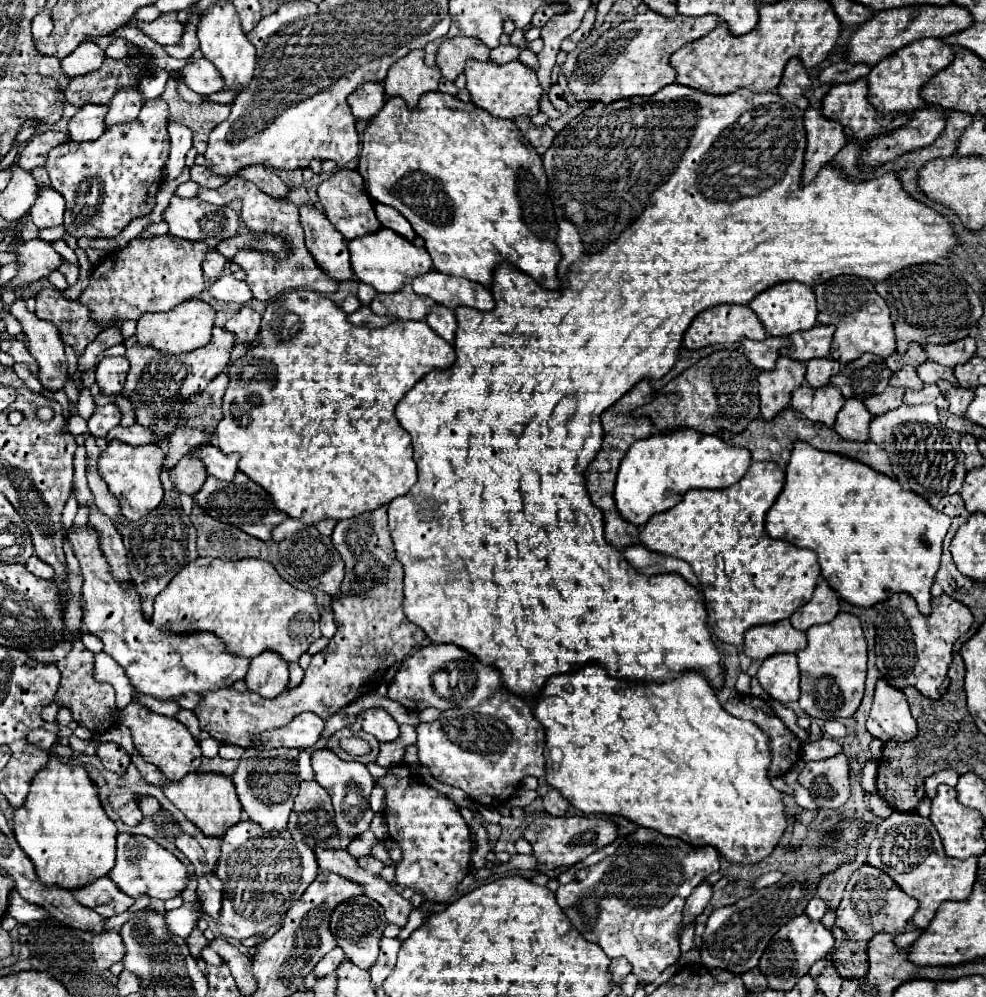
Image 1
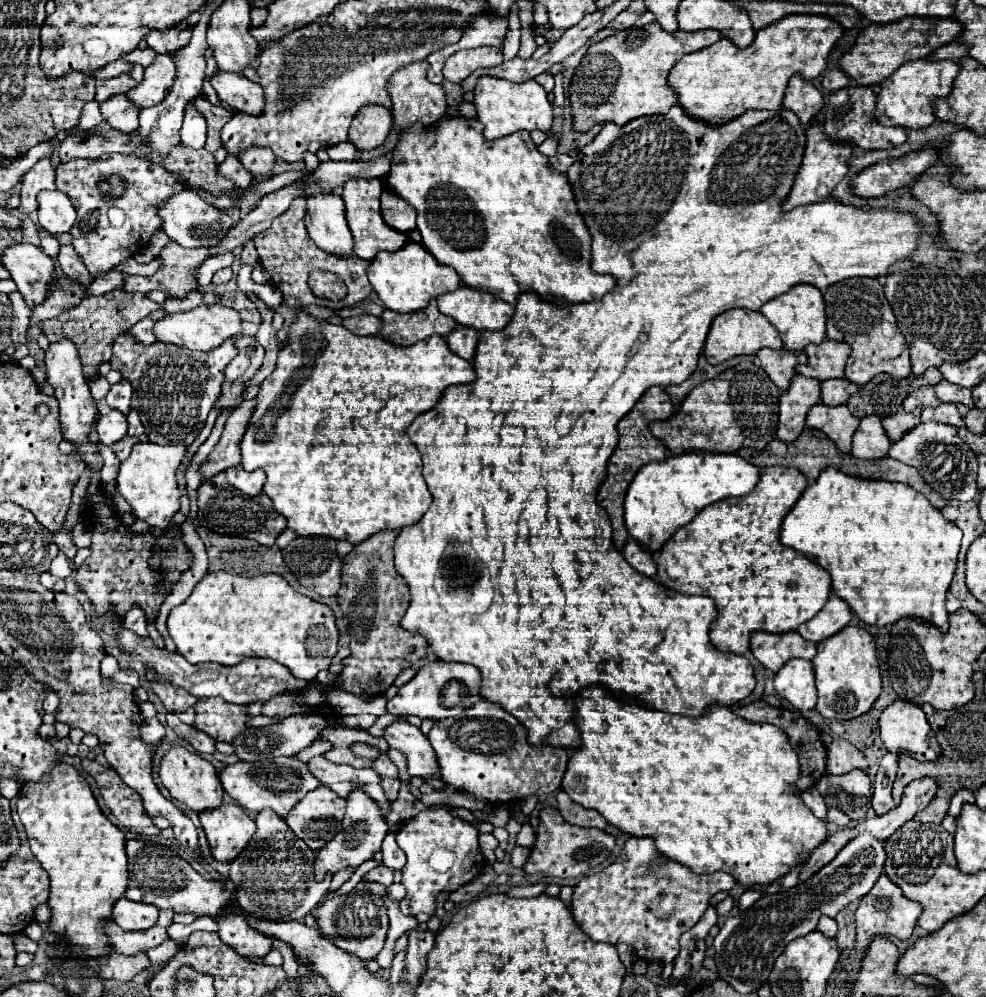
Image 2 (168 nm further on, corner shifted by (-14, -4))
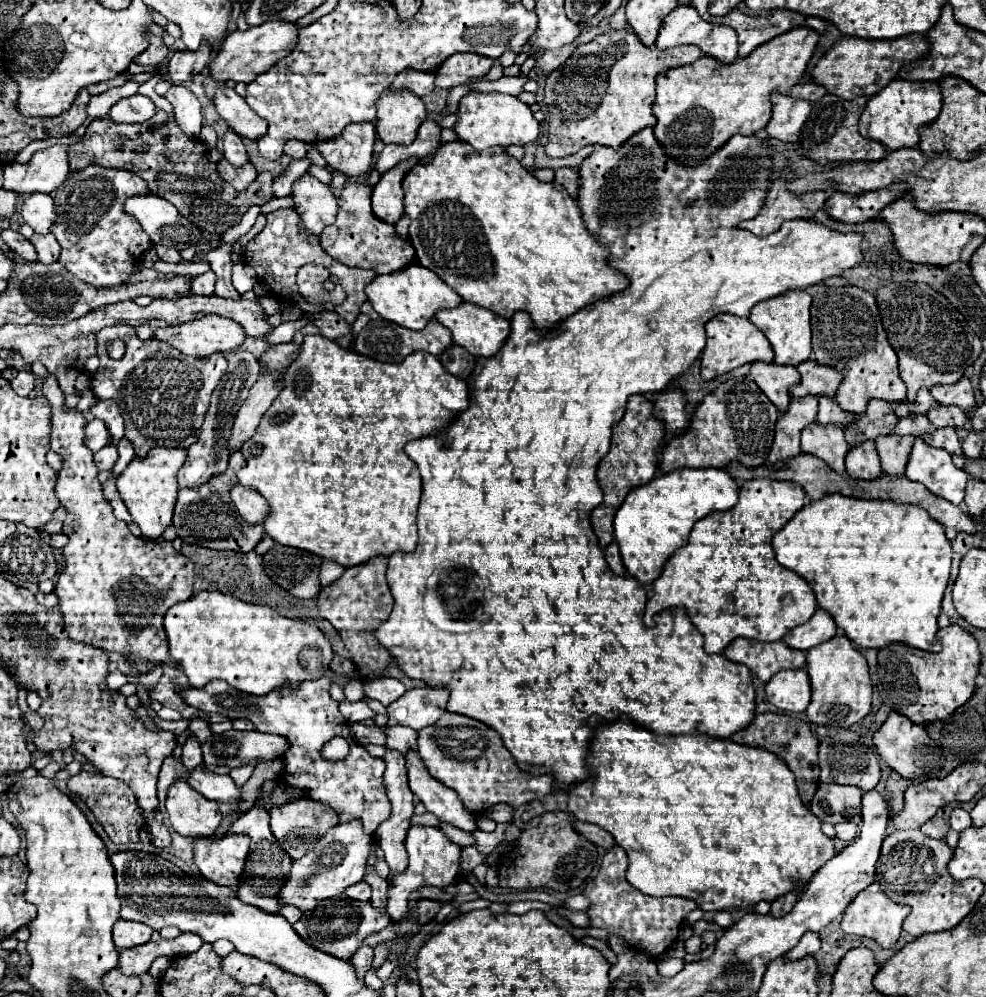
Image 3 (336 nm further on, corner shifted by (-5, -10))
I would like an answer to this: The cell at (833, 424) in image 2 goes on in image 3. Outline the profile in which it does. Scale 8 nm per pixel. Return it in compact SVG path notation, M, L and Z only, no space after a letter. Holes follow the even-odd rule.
M811 423L801 433L801 449L803 453L815 455L823 459L833 471L845 473L845 455L849 451L849 445L843 437L843 429L837 425L821 427L819 423Z

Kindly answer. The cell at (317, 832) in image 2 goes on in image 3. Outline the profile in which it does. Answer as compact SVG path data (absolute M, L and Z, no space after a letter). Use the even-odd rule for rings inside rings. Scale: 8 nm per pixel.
M305 797L293 801L293 803L285 803L281 807L271 807L269 813L271 813L271 831L277 839L277 843L281 845L281 849L291 859L303 857L307 851L313 849L313 845L325 835L327 829L337 825L337 813L331 807L325 807L323 803L317 803L317 801L311 801Z

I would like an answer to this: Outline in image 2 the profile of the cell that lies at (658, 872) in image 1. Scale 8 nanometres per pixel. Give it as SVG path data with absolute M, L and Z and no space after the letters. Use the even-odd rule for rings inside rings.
M630 837L620 857L612 865L608 865L600 873L584 877L574 887L572 915L574 915L574 921L580 925L580 929L594 941L606 941L612 945L626 943L644 961L648 959L648 961L672 963L680 951L678 947L680 935L688 931L692 925L696 925L696 921L702 917L702 913L710 905L710 897L718 891L730 891L734 885L736 885L734 877L724 871L716 871L710 875L692 873L692 869L688 869L686 865L680 865L676 861L670 861L668 857L662 857L656 851L654 839Z

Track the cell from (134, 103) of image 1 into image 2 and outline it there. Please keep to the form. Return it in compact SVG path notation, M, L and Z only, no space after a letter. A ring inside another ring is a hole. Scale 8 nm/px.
M170 53L158 55L156 63L144 71L144 79L134 89L130 89L130 93L126 93L128 101L132 101L132 105L136 105L138 109L158 105L170 91L174 71L176 69L172 55Z

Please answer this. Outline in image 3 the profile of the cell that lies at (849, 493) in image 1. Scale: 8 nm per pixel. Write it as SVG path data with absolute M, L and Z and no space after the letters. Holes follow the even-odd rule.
M827 495L827 499L819 499L817 503L809 503L807 507L803 507L795 515L795 519L791 519L781 531L775 533L773 551L775 551L775 559L783 567L795 571L811 585L811 589L817 597L817 605L833 617L837 627L845 631L845 635L857 645L857 649L883 649L891 643L903 643L913 649L933 651L933 653L937 653L941 649L941 645L935 637L939 631L937 617L941 613L941 599L943 599L943 593L945 593L945 587L949 581L949 573L951 573L953 551L951 551L951 543L947 541L945 529L941 527L941 523L937 523L931 515L925 515L925 511L921 511L921 507L897 505L893 501L865 501L865 499L851 499L851 497L843 497L843 495Z

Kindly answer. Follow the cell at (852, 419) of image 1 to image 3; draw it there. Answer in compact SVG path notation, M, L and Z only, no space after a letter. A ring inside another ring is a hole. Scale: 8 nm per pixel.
M865 441L863 445L853 447L847 453L845 465L847 465L847 473L853 479L869 481L869 479L877 479L877 477L883 475L879 455L877 455L877 449L875 449L873 441Z

